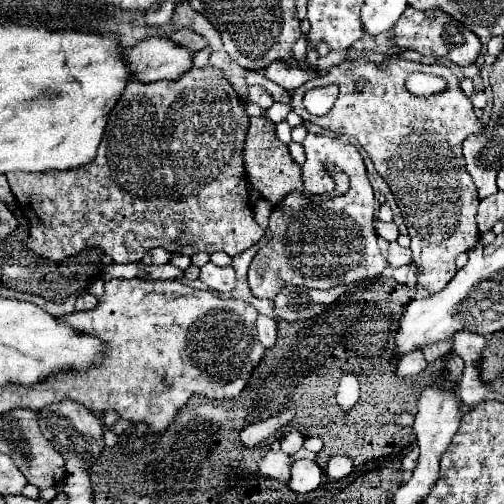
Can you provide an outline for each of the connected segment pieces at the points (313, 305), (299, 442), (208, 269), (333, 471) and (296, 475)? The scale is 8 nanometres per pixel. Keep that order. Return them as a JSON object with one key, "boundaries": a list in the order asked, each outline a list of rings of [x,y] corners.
{"boundaries":[[[[285,283],[275,303],[275,313],[279,321],[305,321],[319,315],[325,307],[329,307],[339,295],[347,293],[351,287],[335,287],[329,291],[315,291],[305,285]]],[[[289,431],[283,439],[281,439],[281,449],[289,455],[297,453],[303,447],[303,435],[299,431]]],[[[211,261],[201,267],[201,277],[199,277],[207,287],[219,293],[229,293],[235,287],[235,271],[233,267],[217,267]]],[[[335,455],[329,459],[329,469],[325,471],[325,477],[329,477],[331,481],[337,481],[337,479],[343,479],[347,475],[351,475],[355,469],[353,465],[353,459],[349,457],[341,457],[341,455]]],[[[299,459],[293,463],[291,467],[291,481],[287,483],[291,491],[299,493],[299,495],[305,495],[305,493],[311,493],[319,487],[321,483],[321,469],[315,461],[309,461],[309,459]]]]}

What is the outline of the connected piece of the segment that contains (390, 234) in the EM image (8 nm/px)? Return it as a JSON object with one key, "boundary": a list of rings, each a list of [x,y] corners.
{"boundary":[[[375,221],[375,231],[377,235],[381,235],[387,241],[395,241],[397,239],[397,225],[395,223],[383,223],[383,221]]]}

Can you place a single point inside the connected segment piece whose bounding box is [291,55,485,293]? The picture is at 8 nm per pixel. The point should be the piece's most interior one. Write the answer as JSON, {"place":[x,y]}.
{"place":[415,144]}

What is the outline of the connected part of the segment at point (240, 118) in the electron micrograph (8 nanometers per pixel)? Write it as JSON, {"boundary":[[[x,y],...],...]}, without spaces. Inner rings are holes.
{"boundary":[[[207,65],[203,69],[193,69],[187,73],[187,77],[181,77],[179,81],[155,81],[155,83],[129,83],[125,89],[125,97],[121,103],[113,109],[103,141],[99,145],[97,157],[91,165],[71,169],[71,171],[47,171],[47,173],[7,173],[7,181],[11,185],[11,191],[17,199],[17,207],[23,213],[23,217],[29,221],[29,233],[27,237],[7,237],[7,241],[13,241],[21,247],[21,251],[27,251],[29,255],[35,255],[39,259],[47,259],[49,263],[61,263],[67,257],[73,257],[89,247],[103,249],[105,255],[109,255],[115,263],[137,263],[143,259],[143,255],[153,247],[163,247],[171,253],[181,255],[193,255],[199,251],[215,253],[223,251],[231,257],[243,253],[251,245],[255,245],[265,231],[255,223],[253,209],[249,205],[249,193],[247,193],[247,175],[243,165],[243,147],[245,137],[249,129],[249,117],[245,109],[239,105],[239,95],[233,89],[233,85],[225,79],[223,71],[219,71],[213,65]]]}

